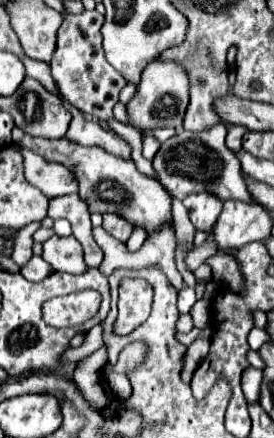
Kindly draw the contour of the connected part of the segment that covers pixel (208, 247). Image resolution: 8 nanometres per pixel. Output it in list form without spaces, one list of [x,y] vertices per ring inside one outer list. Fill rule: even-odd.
[[[212,230],[208,232],[208,240],[202,244],[202,246],[196,246],[190,254],[186,254],[186,264],[190,270],[196,270],[206,258],[210,258],[212,254],[216,254],[218,250],[218,244],[214,244],[214,236],[212,236]]]

